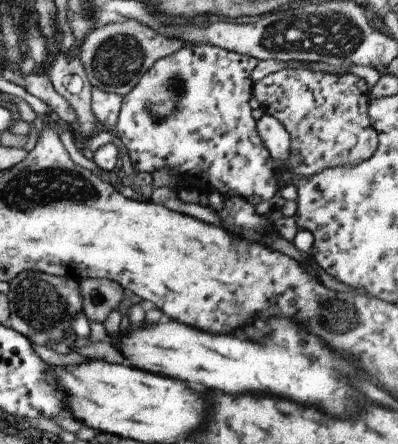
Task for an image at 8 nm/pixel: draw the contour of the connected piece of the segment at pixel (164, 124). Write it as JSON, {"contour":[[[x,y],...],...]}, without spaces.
{"contour":[[[194,43],[186,44],[175,53],[157,60],[150,67],[150,70],[145,72],[145,75],[138,81],[136,88],[133,88],[128,94],[122,97],[119,120],[114,130],[114,134],[120,138],[122,144],[125,146],[133,168],[136,171],[140,170],[151,174],[153,174],[155,170],[160,170],[160,168],[169,168],[172,173],[178,174],[180,177],[190,176],[190,178],[202,182],[202,186],[211,188],[211,193],[213,191],[219,192],[222,196],[221,198],[224,198],[224,196],[234,197],[237,195],[254,207],[256,204],[260,204],[260,202],[266,202],[266,200],[276,201],[280,186],[274,176],[274,160],[258,134],[256,119],[252,116],[253,108],[249,103],[253,95],[254,83],[250,77],[250,73],[256,68],[258,61],[259,60],[254,57],[250,58],[249,56],[241,55],[214,45],[200,45]]]}

